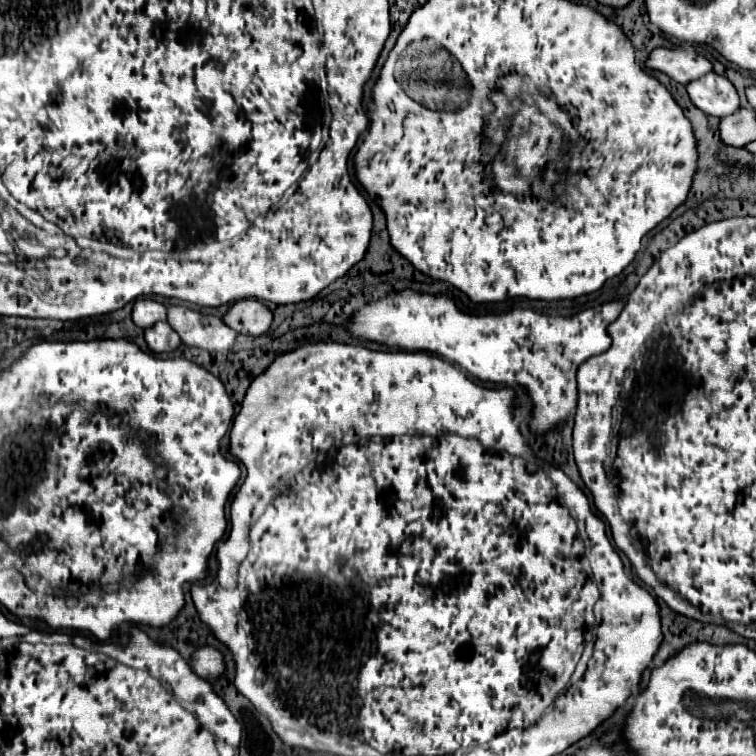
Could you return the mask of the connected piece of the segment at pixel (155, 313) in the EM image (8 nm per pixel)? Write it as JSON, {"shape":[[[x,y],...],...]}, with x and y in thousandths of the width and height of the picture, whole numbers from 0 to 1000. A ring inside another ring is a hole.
{"shape":[[[184,396],[176,403],[176,427],[187,435],[205,430],[208,425],[221,425],[221,409],[216,401],[202,396]]]}

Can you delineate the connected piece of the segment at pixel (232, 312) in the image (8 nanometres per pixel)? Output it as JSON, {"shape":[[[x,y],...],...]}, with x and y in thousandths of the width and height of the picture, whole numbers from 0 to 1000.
{"shape":[[[319,396],[306,403],[306,409],[298,414],[295,425],[313,440],[319,443],[348,443],[358,425],[361,417],[358,411],[340,396]]]}

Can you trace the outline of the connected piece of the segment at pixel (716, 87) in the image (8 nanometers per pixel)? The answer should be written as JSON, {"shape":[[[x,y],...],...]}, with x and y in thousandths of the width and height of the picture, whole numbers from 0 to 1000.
{"shape":[[[935,97],[914,110],[909,110],[909,123],[919,142],[935,152],[962,155],[978,144],[978,126],[962,102],[948,97]]]}

